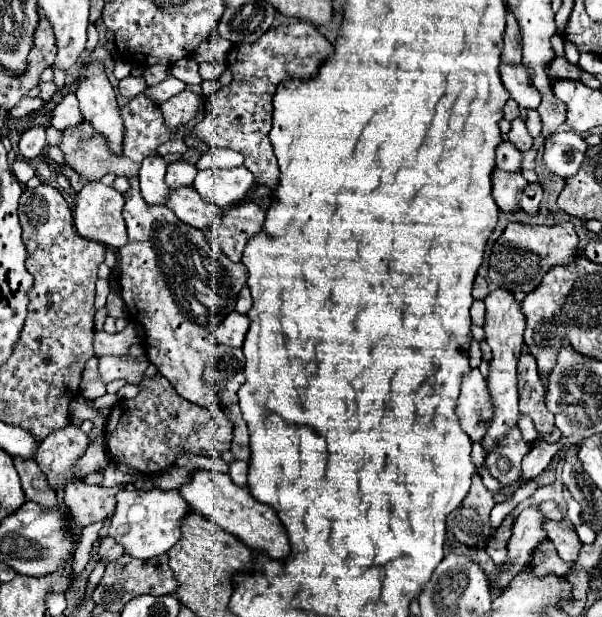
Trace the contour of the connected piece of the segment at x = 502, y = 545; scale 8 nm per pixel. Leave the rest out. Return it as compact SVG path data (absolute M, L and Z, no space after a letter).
M508 515L502 523L502 527L494 533L492 541L486 545L486 553L492 557L492 561L496 563L496 567L504 565L508 561L508 549L506 549L506 543L510 539L510 533L512 533L512 525L514 525L514 517Z

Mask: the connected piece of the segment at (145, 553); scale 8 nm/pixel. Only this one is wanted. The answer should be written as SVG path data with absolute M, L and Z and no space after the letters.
M150 489L150 491L126 491L116 495L116 513L110 521L110 537L124 545L128 555L136 559L150 559L168 553L180 539L180 521L190 513L190 505L182 499L178 489Z

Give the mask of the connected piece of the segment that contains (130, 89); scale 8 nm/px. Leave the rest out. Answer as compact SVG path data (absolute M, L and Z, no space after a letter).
M128 75L126 79L122 79L122 81L118 83L120 95L124 95L124 97L128 97L128 99L140 95L144 89L146 89L146 81L144 81L142 77L132 77L132 75Z

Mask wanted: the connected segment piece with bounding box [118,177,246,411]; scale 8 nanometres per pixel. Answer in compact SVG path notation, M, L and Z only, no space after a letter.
M130 177L130 189L122 193L126 199L124 221L128 227L128 243L118 251L120 253L120 287L122 299L128 307L130 321L146 329L144 349L150 361L158 367L158 373L164 375L174 389L188 399L190 403L202 405L210 411L220 409L218 389L208 385L204 379L204 369L210 353L216 349L214 329L216 325L234 311L240 289L246 285L246 267L244 263L232 263L218 251L204 235L204 231L194 229L182 223L166 205L148 205L138 187L138 177Z

